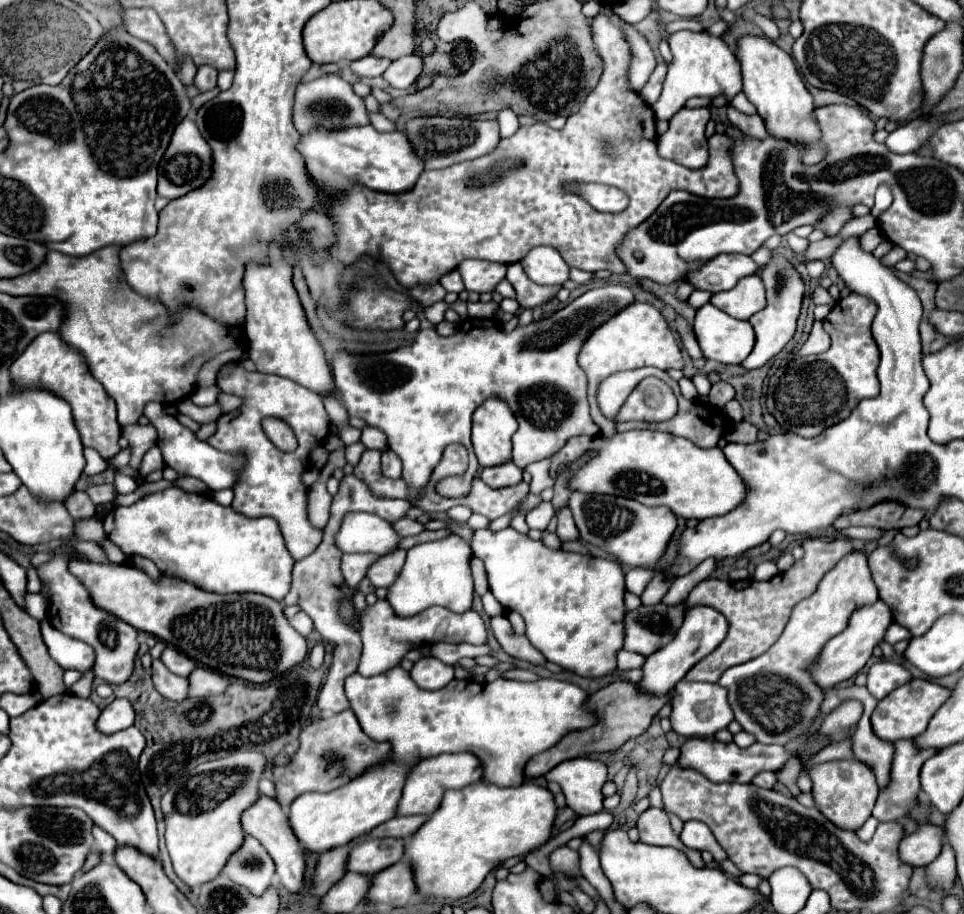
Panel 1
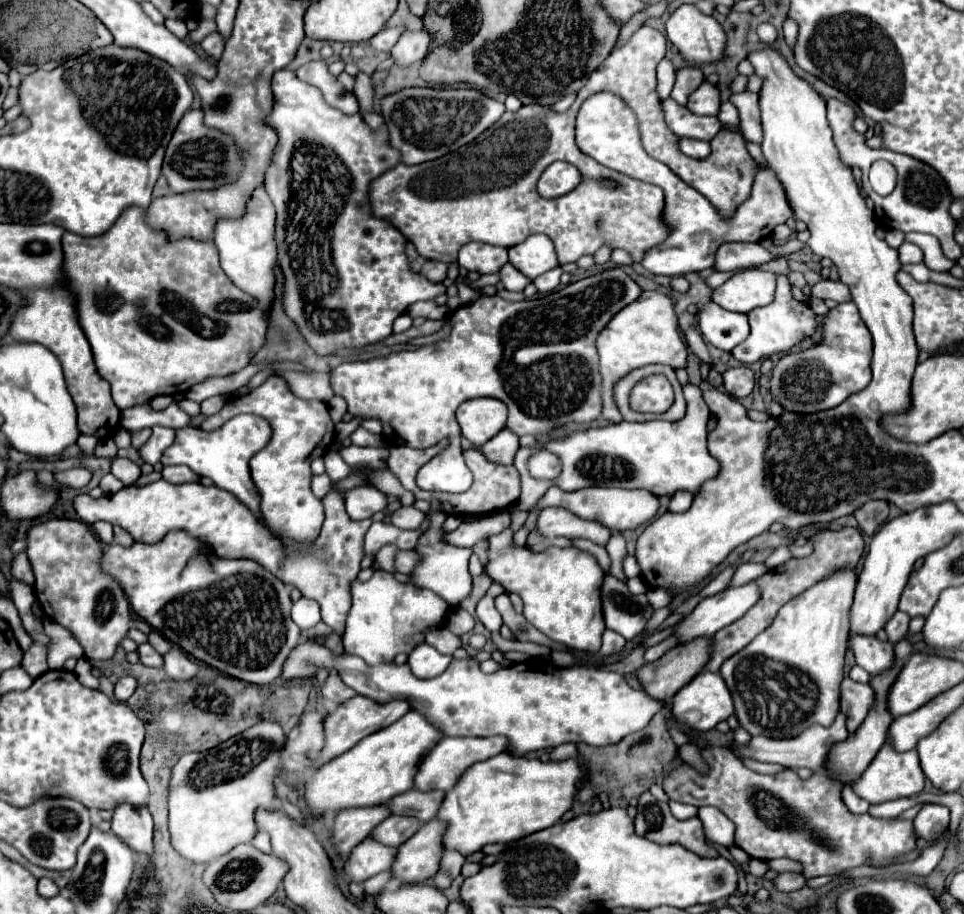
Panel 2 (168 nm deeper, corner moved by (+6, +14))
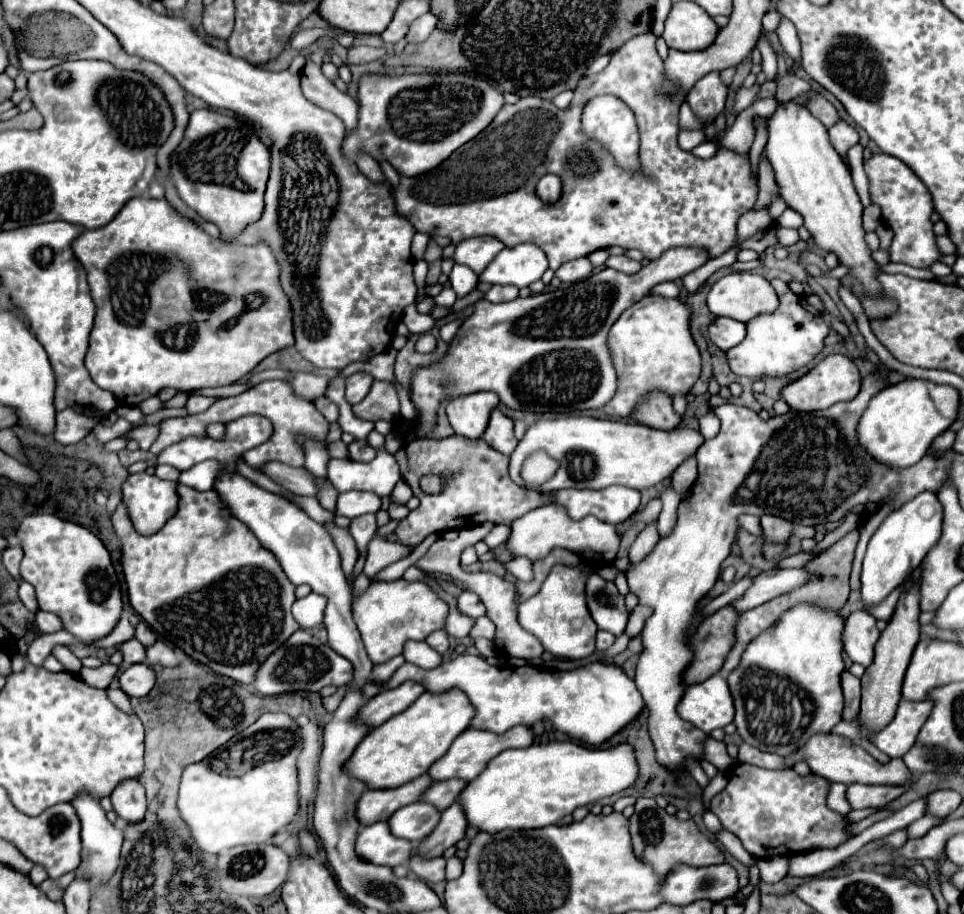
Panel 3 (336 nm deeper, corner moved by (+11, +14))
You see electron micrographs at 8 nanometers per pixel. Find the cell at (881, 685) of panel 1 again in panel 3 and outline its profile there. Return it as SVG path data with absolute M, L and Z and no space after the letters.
M858 610L852 612L844 622L842 648L852 662L858 662L866 668L872 664L878 636L880 632L876 628L876 618L866 610Z

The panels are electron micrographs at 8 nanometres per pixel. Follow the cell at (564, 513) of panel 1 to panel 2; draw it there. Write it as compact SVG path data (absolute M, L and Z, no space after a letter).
M545 508L541 510L537 518L537 530L545 538L555 538L555 536L565 536L565 538L587 538L595 544L605 546L607 540L611 538L611 532L605 530L605 526L589 520L577 518L573 512L565 508Z

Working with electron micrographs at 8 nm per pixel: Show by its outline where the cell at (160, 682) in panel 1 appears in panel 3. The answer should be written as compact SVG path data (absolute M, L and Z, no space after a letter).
M130 638L122 644L122 658L126 664L138 664L144 662L144 646L136 642L136 638Z

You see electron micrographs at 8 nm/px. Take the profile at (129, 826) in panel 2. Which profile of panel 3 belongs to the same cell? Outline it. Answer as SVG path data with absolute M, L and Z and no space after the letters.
M136 778L122 780L112 792L112 806L120 818L126 822L140 822L146 814L146 794L144 786Z

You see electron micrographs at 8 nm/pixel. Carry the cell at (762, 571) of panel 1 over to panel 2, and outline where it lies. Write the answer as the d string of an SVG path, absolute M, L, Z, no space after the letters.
M779 546L779 548L775 548L769 556L767 556L767 560L763 562L767 568L773 568L773 566L779 566L783 560L789 560L791 558L791 554L789 554L789 550L785 548L785 546Z

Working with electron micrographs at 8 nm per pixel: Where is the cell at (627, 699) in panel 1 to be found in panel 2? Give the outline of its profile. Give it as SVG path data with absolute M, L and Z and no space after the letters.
M697 638L689 644L679 644L665 652L659 660L641 666L633 676L641 682L641 688L653 700L669 700L685 686L705 664L705 650L709 650L711 638Z

